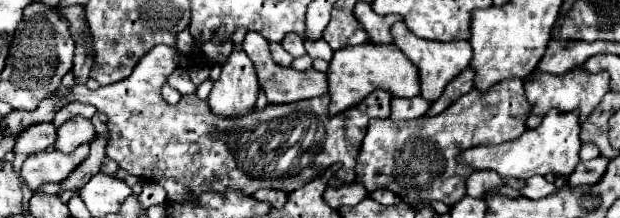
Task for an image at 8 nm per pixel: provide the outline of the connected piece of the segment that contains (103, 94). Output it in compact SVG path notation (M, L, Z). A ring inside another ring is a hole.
M155 46L149 54L141 58L141 62L135 66L133 74L125 78L123 82L101 86L99 90L89 90L87 86L73 86L71 94L65 94L57 110L71 102L89 102L99 112L105 112L109 116L109 132L113 134L113 142L107 144L107 156L113 158L119 168L127 170L129 174L135 174L139 178L153 180L161 184L167 190L167 200L171 202L185 202L187 200L187 188L193 190L195 196L203 192L223 192L227 188L243 190L245 194L255 194L259 188L275 188L275 190L287 190L293 192L299 186L305 186L313 178L321 176L329 166L341 162L341 170L335 174L335 186L351 184L355 180L355 158L361 150L363 136L367 132L367 124L371 118L389 118L391 114L391 94L385 90L375 90L375 94L369 94L359 106L349 108L347 112L329 116L329 96L323 94L319 98L289 102L289 104L269 104L263 110L253 110L251 114L245 114L241 118L235 118L231 122L239 122L237 126L231 124L231 130L217 130L215 126L207 124L207 112L211 112L207 100L197 98L195 94L185 96L179 100L179 104L171 106L161 98L161 86L167 82L167 76L171 74L171 64L177 60L177 52L169 46ZM283 158L291 158L287 166L281 166Z

